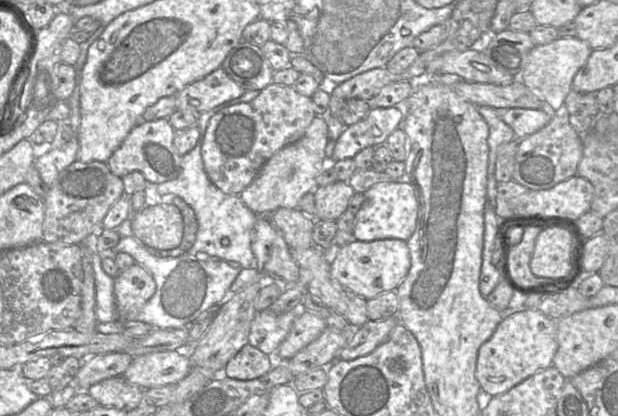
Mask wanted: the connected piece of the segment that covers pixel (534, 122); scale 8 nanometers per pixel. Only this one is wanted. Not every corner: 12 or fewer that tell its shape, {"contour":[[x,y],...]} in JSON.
{"contour":[[540,109],[500,111],[502,120],[523,139],[552,117]]}

